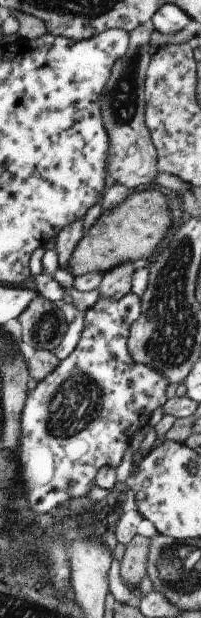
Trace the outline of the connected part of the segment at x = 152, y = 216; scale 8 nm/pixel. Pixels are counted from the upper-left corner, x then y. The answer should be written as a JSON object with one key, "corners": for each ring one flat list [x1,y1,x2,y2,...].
{"corners":[[147,188,146,191,134,191,124,198,123,204,103,212,93,223,77,243,69,261,68,271,73,276,86,275,92,271,106,273,124,263,147,258,150,253,154,253,156,245,168,231,168,225,170,215,164,195,151,188]]}

